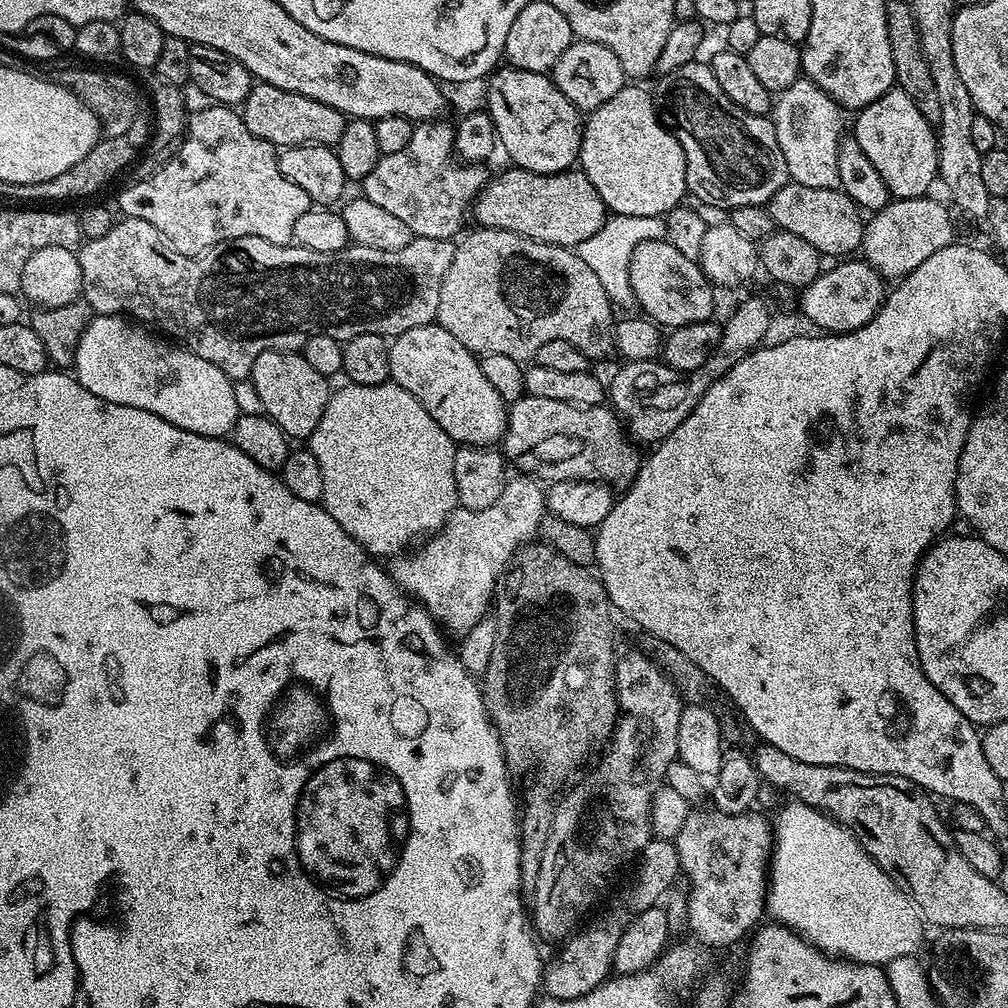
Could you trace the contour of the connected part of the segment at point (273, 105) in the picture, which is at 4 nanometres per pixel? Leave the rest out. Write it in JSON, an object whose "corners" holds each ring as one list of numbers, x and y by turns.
{"corners":[[259,82,253,83,248,97,242,103,242,115,250,134,280,148,289,148,295,144,335,146,338,138,342,138,346,123,346,118,338,110,334,110,334,106,326,106,322,102,314,102,314,98,278,90,278,86]]}

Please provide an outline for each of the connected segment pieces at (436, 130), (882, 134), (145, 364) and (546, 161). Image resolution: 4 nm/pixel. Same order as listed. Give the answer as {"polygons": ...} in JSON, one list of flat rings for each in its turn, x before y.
{"polygons":[[[437,118,417,123,410,142,394,154,381,156,378,166,362,181,362,195,406,222,413,237,443,240,459,237,464,219,469,219,472,202,486,183,483,167,465,164,453,152,454,128,451,123,444,122]],[[894,86,882,94,882,98,870,102,870,106,859,109,855,116,854,137,895,199,918,198,929,191,932,183,937,183,940,171,936,145,938,132,929,120,922,118,922,110,914,106,910,94]],[[93,315,86,330,80,333,74,375,79,384,90,390,90,394,98,394,98,398,106,402,150,410,150,414,158,414,158,418,170,422,170,426,178,426,194,434,227,437,241,415,238,402,234,402,233,380,222,374,214,362,206,362,206,358,198,358,198,354,188,351,179,343,169,342,155,331,122,316]],[[500,66,487,77,488,104,496,138,502,152,517,168,541,172,567,172,580,159,580,143,584,137,582,113,558,90,551,75,511,66]]]}

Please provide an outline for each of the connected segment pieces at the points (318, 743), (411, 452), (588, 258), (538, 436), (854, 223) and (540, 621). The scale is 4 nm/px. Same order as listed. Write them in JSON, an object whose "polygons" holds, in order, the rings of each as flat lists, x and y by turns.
{"polygons":[[[304,676,284,680,280,692,268,700,264,716,260,716,260,740,264,740,264,748,268,748,268,756,272,756,276,764,304,764,304,760,308,760,312,752,320,752,332,736,336,736,336,712,332,712,332,700,328,700,328,692,324,692,320,684,304,680]],[[351,382,345,385,329,395,322,422,318,422,310,437,310,450,318,458,318,466,322,466,322,507,369,556,395,558,421,538,439,532,448,515,458,507,454,482,457,445,427,413,422,402,402,386,393,382,378,386]],[[614,214,608,218,602,229,598,230,598,233,578,244,576,251,582,258,582,262,590,266,590,270,593,270,594,274,597,275,602,288,611,298,613,307,622,308,624,309,622,311,628,312,637,305,629,276,629,266,634,250,644,241,661,240,665,236,666,222,663,217]],[[525,394,522,399,511,401,508,424,502,439,502,452,509,465,517,464,519,471,543,478,548,482,557,480,594,480,609,486,627,486,640,472,642,452,630,439,625,425,615,411,608,406,579,408,577,404,554,402,550,398,538,398]],[[789,182,770,197,766,207,779,231,798,234,798,238,810,242,821,255,848,258,855,253,852,252,855,248,857,251,863,245,866,220,862,209,840,188,815,188]],[[533,542,524,545,516,551,512,563,508,565,502,576,502,583,494,597,494,617,497,620,497,637,494,650,490,655,488,669,482,675,482,691,484,705,488,717,500,736,500,744,504,748,504,761,513,773,528,772,541,764,544,768,557,768,560,772,568,772,576,768,592,752,595,744,600,744,611,737,621,715,620,703,616,700,616,657,618,648,612,645,612,616,614,609,608,602,604,583,595,571,582,565,576,565,564,557,551,545,543,542]]]}

